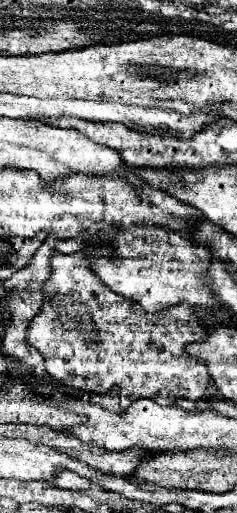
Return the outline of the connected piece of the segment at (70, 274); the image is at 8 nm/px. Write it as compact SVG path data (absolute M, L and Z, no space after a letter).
M91 248L83 252L79 250L75 254L53 252L51 256L53 274L41 288L43 292L41 310L33 316L25 332L25 340L43 354L47 372L55 380L85 392L105 394L113 386L117 386L123 402L121 404L123 410L133 400L145 396L143 392L161 392L153 396L159 404L177 404L179 398L197 402L205 394L205 388L211 378L209 378L207 366L195 356L185 352L185 346L203 342L207 338L207 330L203 328L201 320L195 316L193 308L187 304L179 304L155 314L145 312L135 300L125 300L125 296L119 296L109 286L105 286L89 268L89 262L87 262L89 256L101 258L101 256L113 256L113 254L107 252L105 248Z

